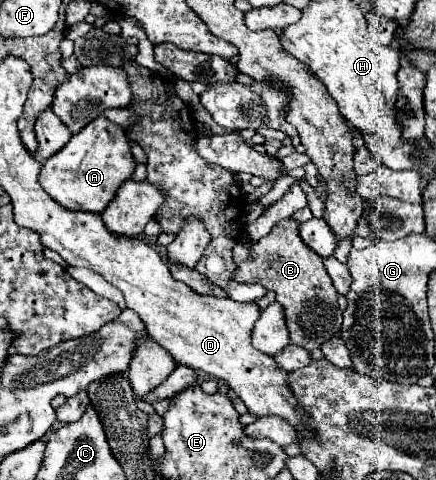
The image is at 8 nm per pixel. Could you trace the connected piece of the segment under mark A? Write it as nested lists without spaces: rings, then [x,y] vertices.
[[[97,116],[81,132],[73,134],[67,146],[43,162],[39,184],[67,210],[101,214],[101,210],[105,210],[105,206],[113,200],[121,182],[131,178],[133,168],[135,158],[131,156],[125,132],[119,126],[113,126],[105,116]]]

